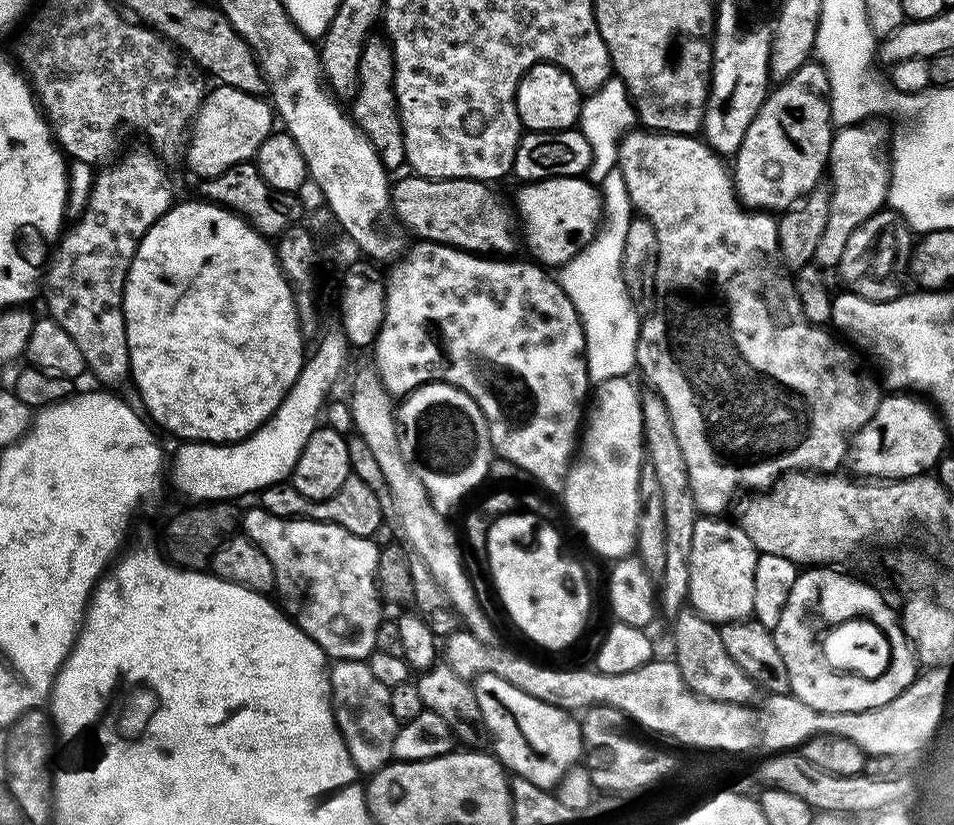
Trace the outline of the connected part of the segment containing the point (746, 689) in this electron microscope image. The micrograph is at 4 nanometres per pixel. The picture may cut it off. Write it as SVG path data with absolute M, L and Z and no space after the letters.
M691 610L675 613L672 624L672 640L676 643L674 661L681 668L682 678L697 696L706 700L717 700L724 703L751 705L756 699L758 686L734 662L730 654L726 654L726 646L722 646L720 628L706 619L702 614Z

